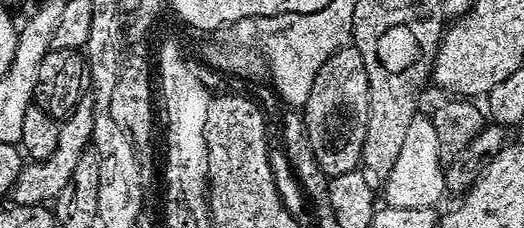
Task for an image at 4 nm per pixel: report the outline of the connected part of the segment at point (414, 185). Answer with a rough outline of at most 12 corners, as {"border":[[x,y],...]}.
{"border":[[416,115],[381,196],[435,208],[445,196],[437,130]]}

